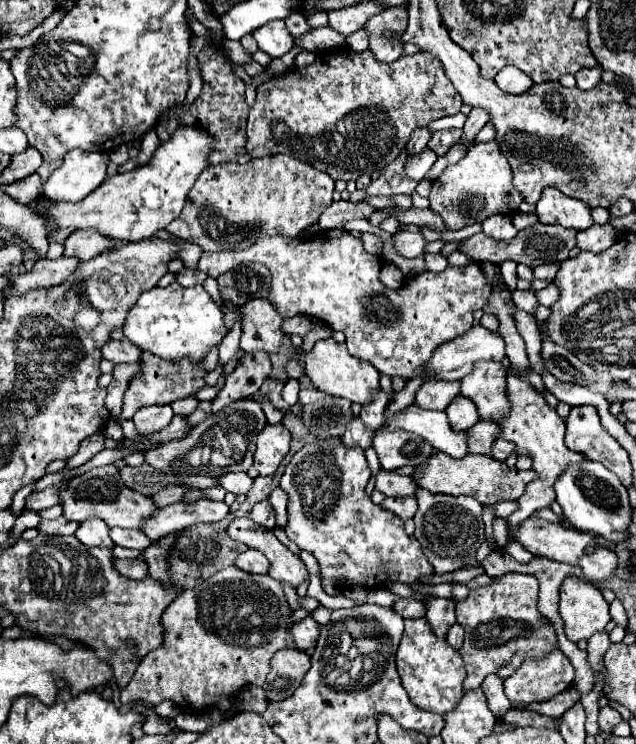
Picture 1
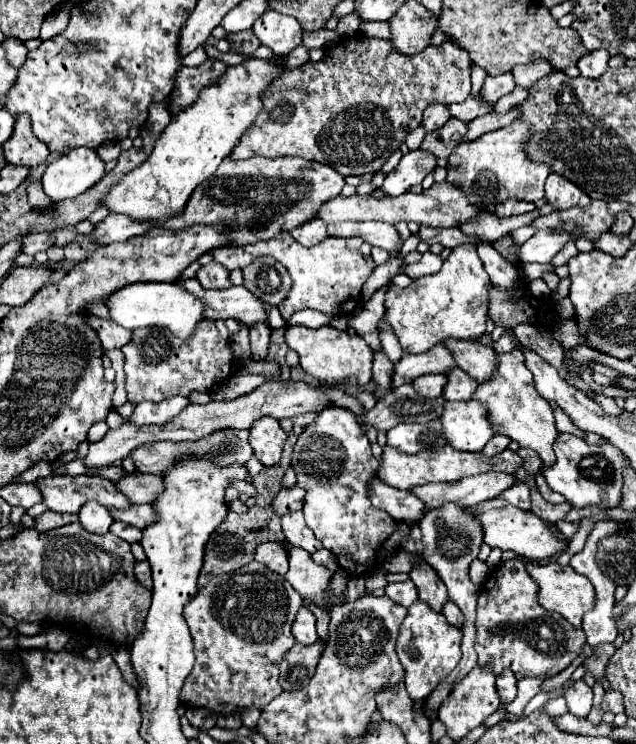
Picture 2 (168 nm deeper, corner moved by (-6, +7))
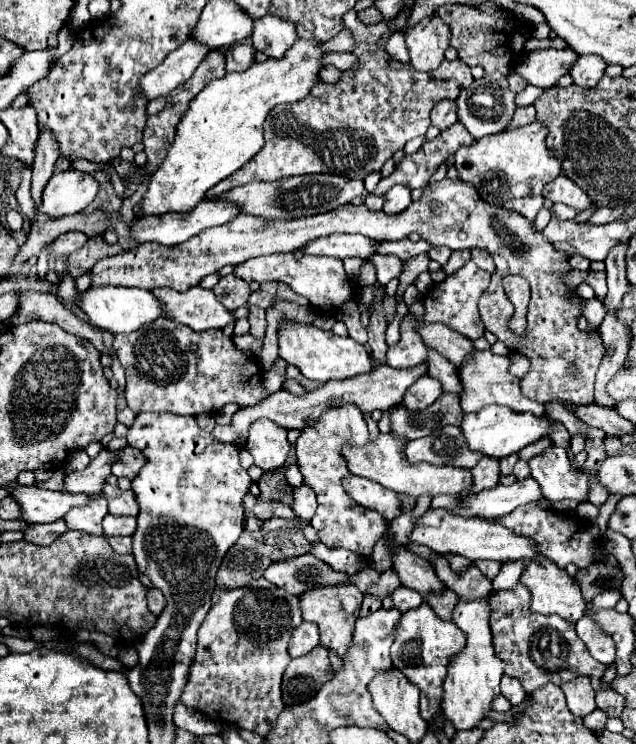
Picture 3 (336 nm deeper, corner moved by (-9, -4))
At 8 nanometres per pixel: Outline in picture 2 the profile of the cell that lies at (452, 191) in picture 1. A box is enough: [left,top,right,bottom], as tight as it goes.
[448,121,548,209]

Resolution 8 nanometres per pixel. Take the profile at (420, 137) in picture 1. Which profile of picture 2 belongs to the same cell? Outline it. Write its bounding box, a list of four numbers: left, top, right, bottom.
[422,103,450,131]

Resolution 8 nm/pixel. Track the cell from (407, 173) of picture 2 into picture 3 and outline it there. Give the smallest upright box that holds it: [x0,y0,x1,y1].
[383,184,411,214]

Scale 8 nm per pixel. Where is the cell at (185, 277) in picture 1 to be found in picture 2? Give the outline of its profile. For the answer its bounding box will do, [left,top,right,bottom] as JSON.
[198,261,232,289]

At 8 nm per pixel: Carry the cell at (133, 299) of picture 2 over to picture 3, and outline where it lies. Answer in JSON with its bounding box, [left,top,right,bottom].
[79,286,163,334]

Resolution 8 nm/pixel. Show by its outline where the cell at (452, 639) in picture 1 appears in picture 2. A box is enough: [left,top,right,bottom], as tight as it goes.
[442,601,464,627]

